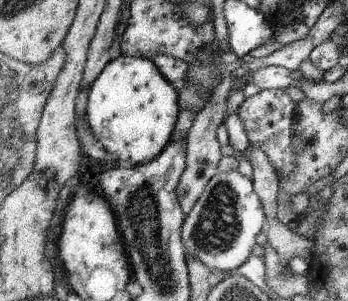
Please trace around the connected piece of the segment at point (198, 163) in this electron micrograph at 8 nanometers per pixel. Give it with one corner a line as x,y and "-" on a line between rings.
249,70
245,74
245,77
243,77
243,80
238,80
234,75
229,75
221,79
214,88
210,99
195,116
186,137
186,170
182,172
181,180
177,188
178,199
182,205
182,211
186,215
191,212
193,205
199,200
201,194
203,194
205,185
209,182
209,179
217,174
217,166
219,166
219,160
221,160
222,155
220,150
221,146
219,141
217,141
215,131
221,126
221,123
224,122
224,118
226,117
227,98
235,90
237,84
245,85
251,82
253,72
257,72
257,70

